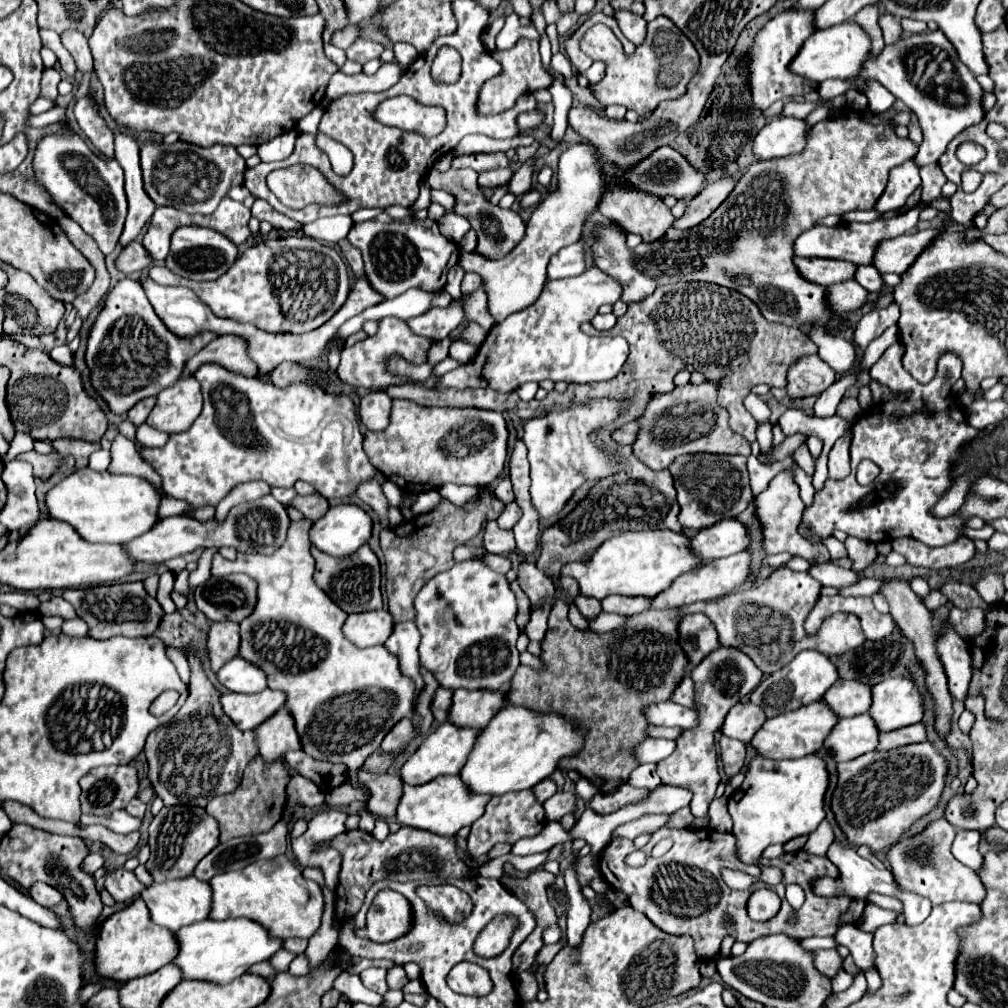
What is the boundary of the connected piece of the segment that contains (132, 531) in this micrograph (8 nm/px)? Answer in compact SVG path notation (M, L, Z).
M83 468L49 490L47 514L55 520L71 524L89 542L123 544L149 532L149 528L157 524L157 510L161 500L163 494L159 494L159 490L141 476L119 476Z

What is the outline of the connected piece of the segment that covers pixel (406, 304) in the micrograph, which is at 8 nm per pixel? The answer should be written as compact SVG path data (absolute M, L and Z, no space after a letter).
M411 288L411 290L407 290L405 294L401 294L401 296L393 298L393 300L385 300L385 302L381 302L377 306L367 308L363 314L353 316L351 320L347 320L339 328L335 338L337 336L347 338L349 334L361 330L363 322L367 322L367 320L375 320L377 322L377 320L381 320L385 316L395 316L395 318L401 318L401 320L409 320L413 316L425 314L431 308L447 308L451 304L451 300L453 300L451 294L445 292L445 290L441 290L441 292L425 292L421 288Z

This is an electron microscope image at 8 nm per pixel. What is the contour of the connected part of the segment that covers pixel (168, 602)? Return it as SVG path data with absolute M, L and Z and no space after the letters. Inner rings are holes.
M163 572L163 574L161 574L161 578L159 578L157 602L160 603L165 614L171 614L177 610L171 598L171 592L173 592L173 582L175 582L173 572Z

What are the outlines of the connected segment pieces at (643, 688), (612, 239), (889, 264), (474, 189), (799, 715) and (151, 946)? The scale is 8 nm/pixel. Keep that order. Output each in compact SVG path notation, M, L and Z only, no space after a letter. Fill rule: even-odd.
M557 600L553 604L553 610L549 614L549 632L545 634L545 640L541 642L541 660L545 664L543 670L533 670L529 666L519 666L511 688L507 694L507 702L515 706L527 706L541 712L557 712L565 714L577 724L587 728L585 748L579 756L573 760L563 760L563 770L579 770L583 778L587 778L593 786L597 786L599 792L611 792L627 782L629 774L639 766L637 758L633 756L633 748L639 744L639 740L647 738L647 728L651 726L643 714L643 708L649 704L665 702L671 698L675 688L681 684L681 680L687 674L689 658L685 652L681 652L681 646L677 644L677 628L679 628L679 608L669 610L645 610L635 616L627 616L625 624L621 628L615 628L605 634L597 634L591 630L579 630L575 628L567 618L569 602Z
M843 106L839 114L835 114L831 120L823 120L811 128L803 152L751 164L737 182L735 190L725 200L725 204L721 204L721 208L717 208L717 212L713 212L713 216L705 220L705 224L697 224L697 228L691 230L671 228L663 238L649 244L643 242L635 250L627 248L625 234L611 228L599 228L599 240L593 246L595 266L621 282L623 286L621 300L625 300L627 304L643 300L661 284L675 284L679 280L715 282L719 286L745 294L749 300L753 300L759 306L761 314L769 322L779 322L797 328L821 326L825 332L829 330L841 332L847 328L847 324L829 308L827 288L801 278L801 274L797 272L797 266L793 264L795 258L793 240L797 240L801 232L813 228L821 218L829 214L843 214L851 210L873 210L873 206L877 204L887 186L889 170L913 158L915 154L917 146L909 138L907 140L899 138L895 130L889 126L867 124L861 112Z
M933 228L933 230L917 230L913 234L905 234L893 240L883 240L877 246L875 266L883 274L885 272L903 274L917 260L917 256L925 250L925 246L929 246L939 234L941 230Z
M471 168L465 170L447 170L447 172L437 172L431 170L429 172L429 186L435 190L443 190L449 192L455 198L455 204L459 206L459 214L465 216L471 222L471 228L477 232L479 244L477 244L477 254L481 256L491 256L493 260L503 258L507 252L511 252L519 240L525 236L525 224L521 220L521 216L515 210L503 210L497 204L491 204L489 198L483 194L483 190L477 184L477 172L473 172Z
M807 704L805 708L797 708L793 712L785 712L781 716L769 718L763 728L753 736L751 744L757 754L763 754L767 758L779 760L779 758L801 758L807 754L815 754L823 748L825 738L833 730L833 726L839 722L839 716L825 704Z
M141 898L101 924L97 938L97 972L105 978L127 982L141 974L153 974L155 970L171 964L173 956L177 956L175 932L153 924L153 920L149 920L149 908L145 908L145 900Z

